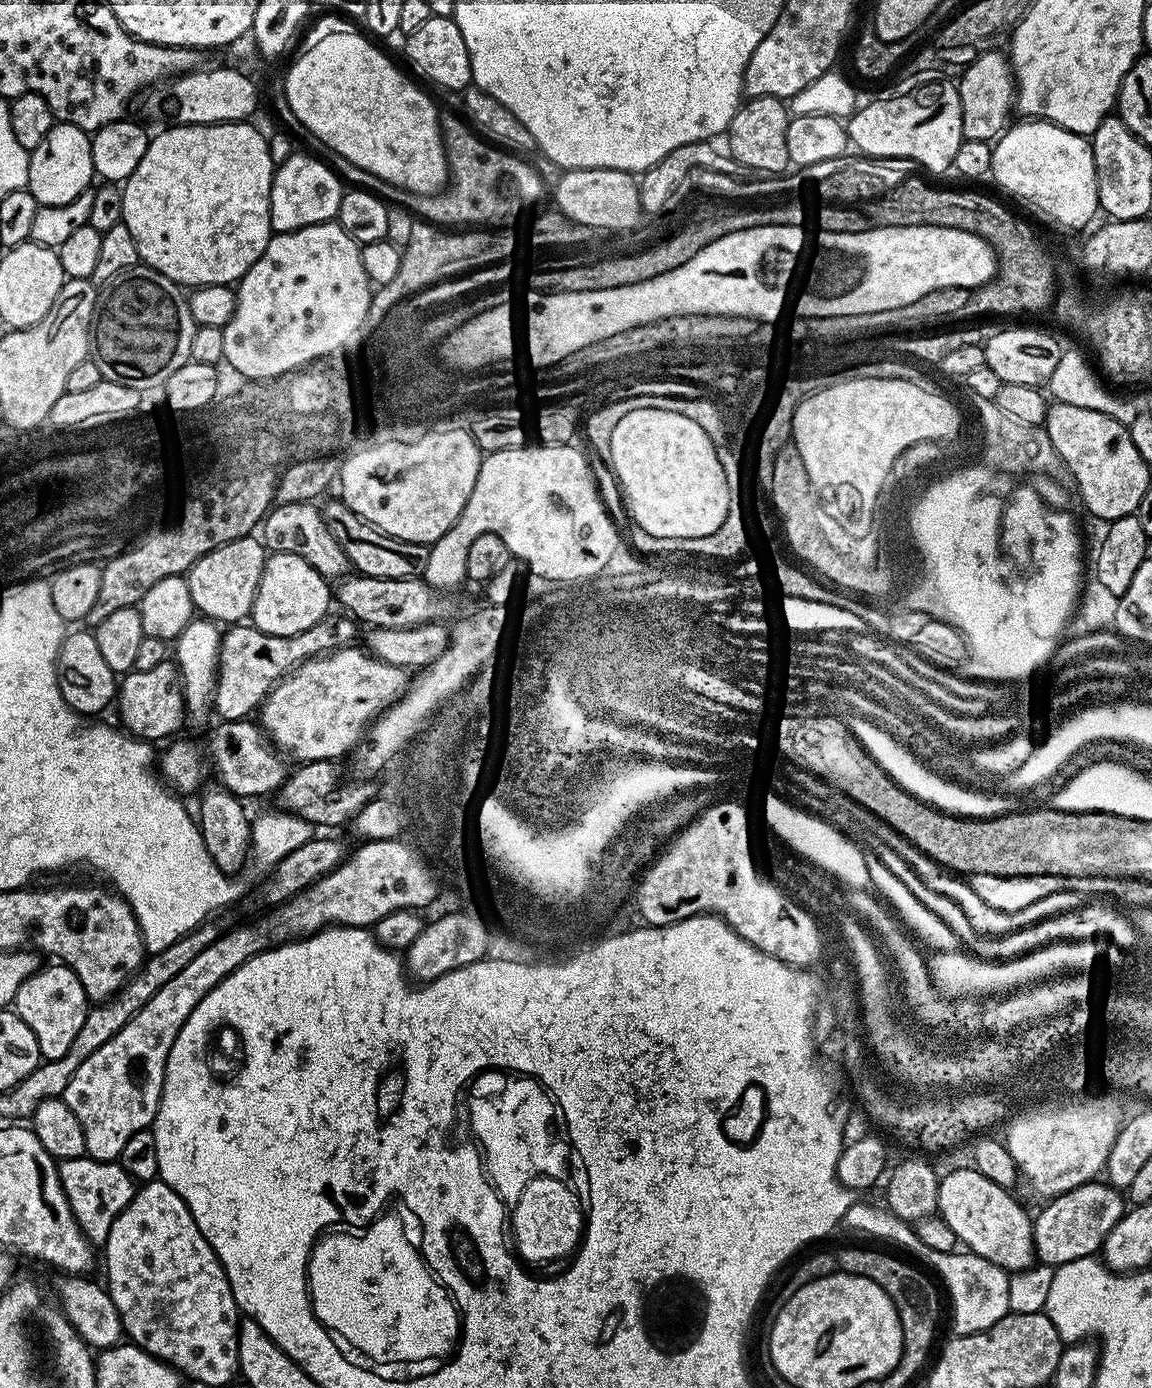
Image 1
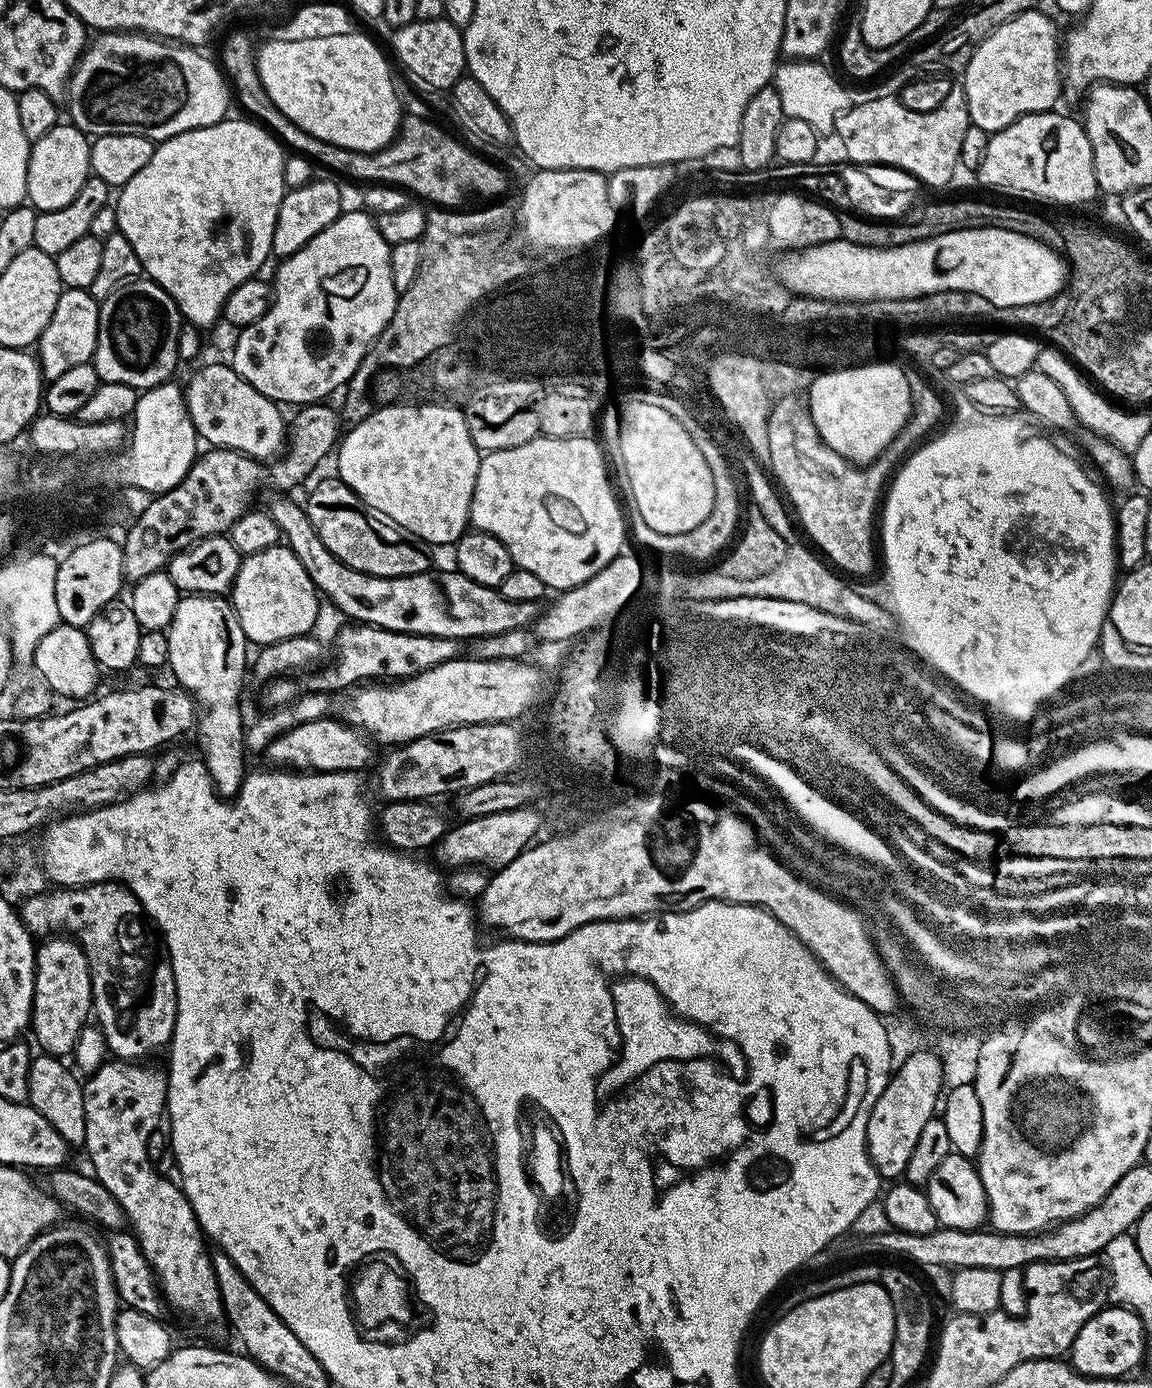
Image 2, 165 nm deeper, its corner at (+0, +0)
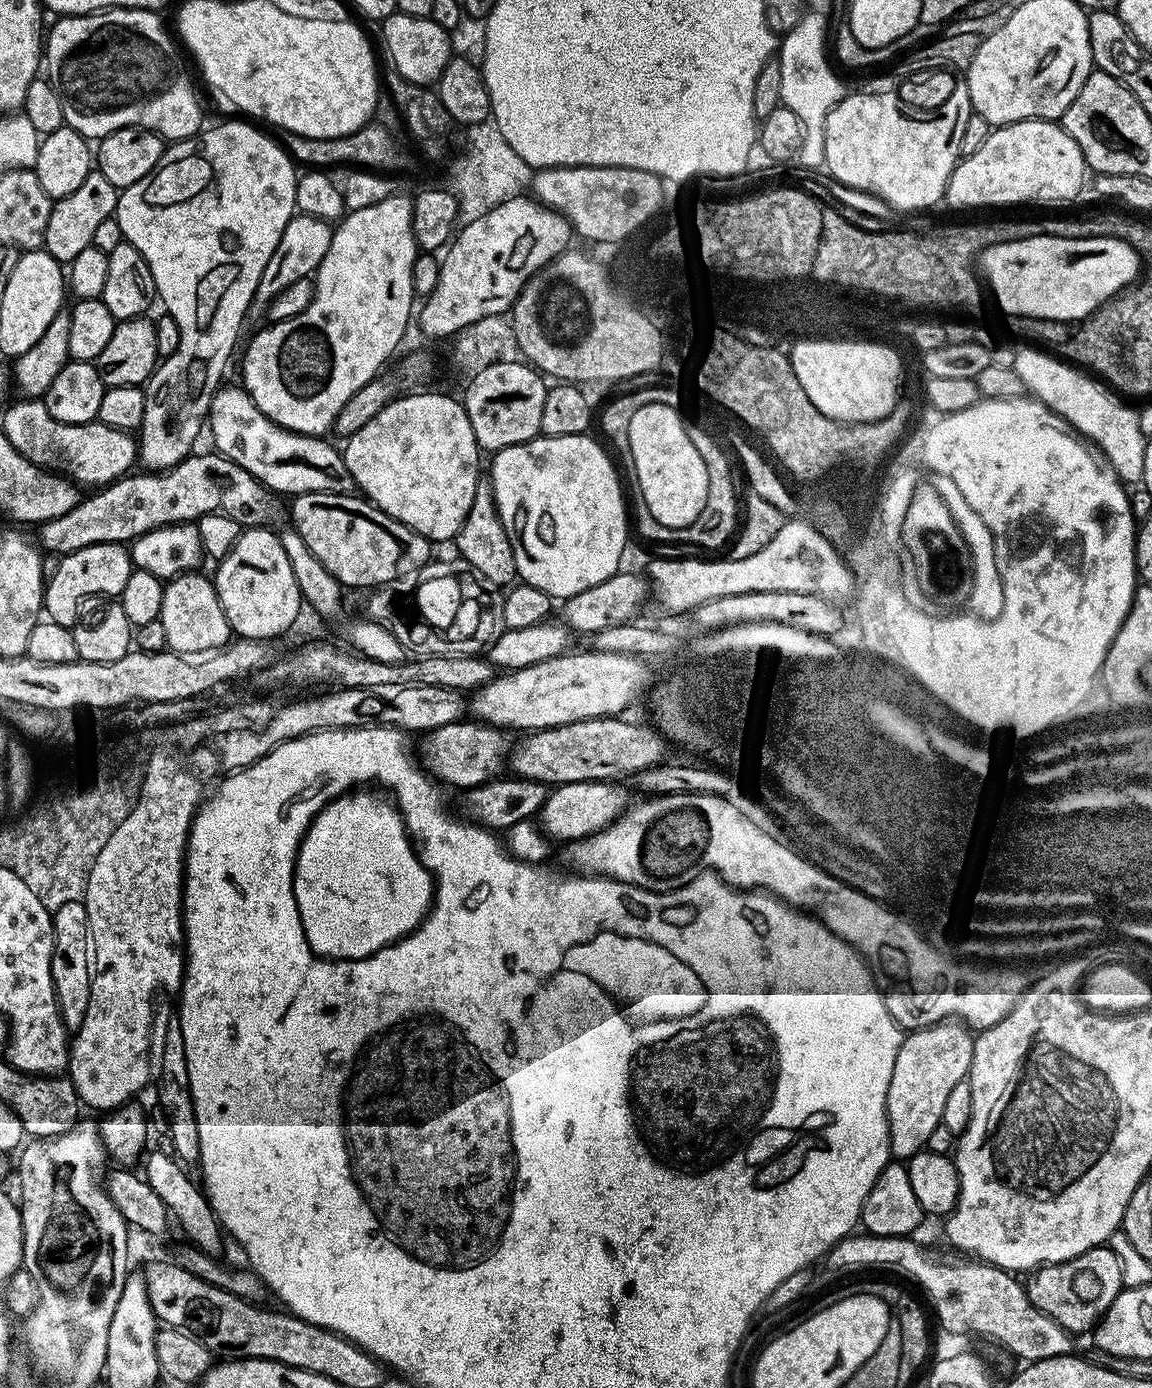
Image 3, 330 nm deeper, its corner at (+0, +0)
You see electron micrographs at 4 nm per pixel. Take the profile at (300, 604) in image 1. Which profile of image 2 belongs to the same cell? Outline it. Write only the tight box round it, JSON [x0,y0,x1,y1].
[230,546,322,646]

